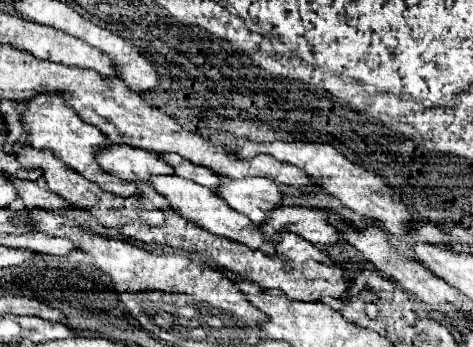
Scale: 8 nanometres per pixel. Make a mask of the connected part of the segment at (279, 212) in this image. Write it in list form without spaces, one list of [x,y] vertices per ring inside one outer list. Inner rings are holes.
[[[280,205],[272,209],[268,221],[264,221],[264,225],[258,229],[268,239],[272,239],[276,231],[292,231],[314,245],[330,245],[340,241],[336,227],[328,223],[328,215],[322,209]]]

